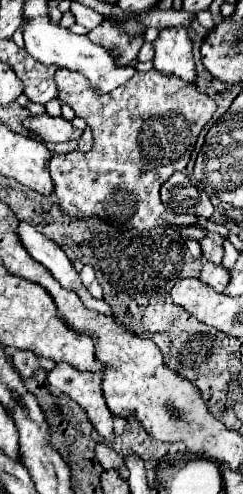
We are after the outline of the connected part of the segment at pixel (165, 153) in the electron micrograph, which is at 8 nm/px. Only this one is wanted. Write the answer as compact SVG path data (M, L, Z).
M57 69L57 99L69 105L77 117L83 117L93 131L93 149L89 153L67 153L55 155L51 159L51 179L55 183L55 195L59 197L59 209L75 219L99 217L113 225L123 225L131 229L153 229L153 227L199 227L194 215L181 213L171 215L161 203L159 189L175 173L183 171L189 163L189 157L195 149L197 137L207 121L213 117L217 105L207 95L199 93L197 87L183 83L179 77L159 75L155 69L147 73L135 73L123 87L117 87L111 93L97 93L91 89L89 81L69 69Z

